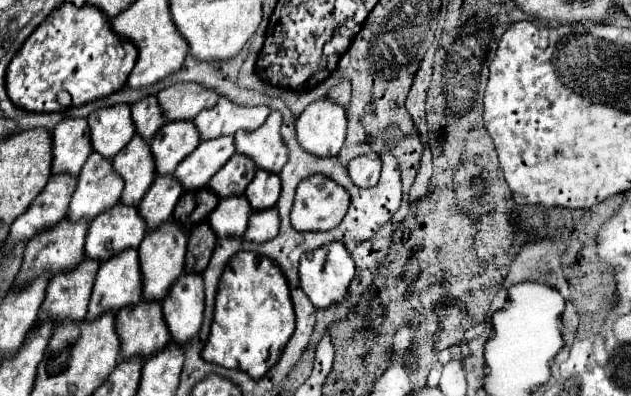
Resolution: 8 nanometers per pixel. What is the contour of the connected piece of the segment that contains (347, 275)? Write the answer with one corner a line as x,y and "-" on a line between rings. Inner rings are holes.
327,243
315,251
309,251
301,257
301,267
299,267
299,277
301,277
301,289
305,295
311,299
311,303
317,309
327,309
333,303
339,303
345,299
347,289
355,277
355,265
353,257
347,253
343,243

